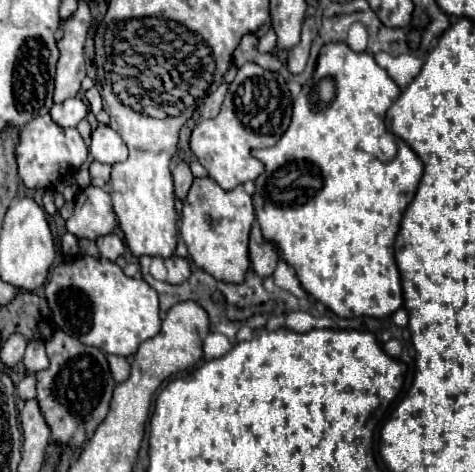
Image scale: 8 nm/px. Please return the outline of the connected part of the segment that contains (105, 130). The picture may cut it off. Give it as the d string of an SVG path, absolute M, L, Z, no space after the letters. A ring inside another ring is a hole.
M100 124L94 132L92 132L92 144L90 144L90 154L94 160L98 162L106 162L106 164L116 164L126 160L128 156L128 148L122 142L120 134L114 132L110 126Z

